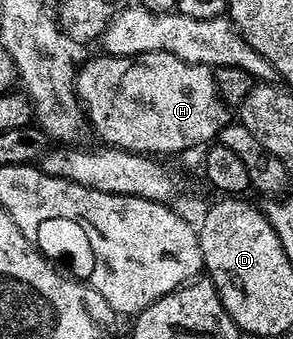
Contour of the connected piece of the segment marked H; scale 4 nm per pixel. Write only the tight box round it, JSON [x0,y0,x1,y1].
[75,52,230,154]

